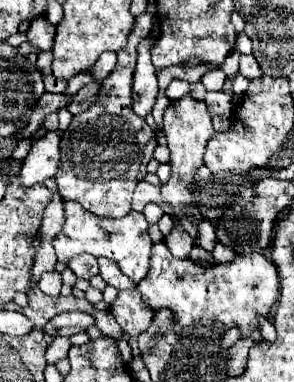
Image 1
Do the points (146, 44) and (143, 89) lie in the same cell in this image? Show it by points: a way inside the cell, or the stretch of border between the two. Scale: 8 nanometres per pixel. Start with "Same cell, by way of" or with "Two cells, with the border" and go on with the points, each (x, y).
Same cell, by way of (143, 67)

